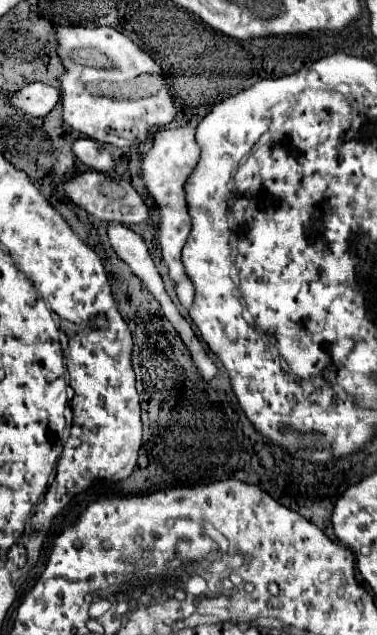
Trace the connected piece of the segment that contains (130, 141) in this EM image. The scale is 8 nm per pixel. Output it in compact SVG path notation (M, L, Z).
M58 26L58 54L66 66L66 72L60 76L62 84L62 102L64 102L64 120L78 132L118 148L138 146L154 132L168 128L176 118L174 98L166 84L166 76L156 60L134 44L128 36L114 28L84 28L84 26Z

